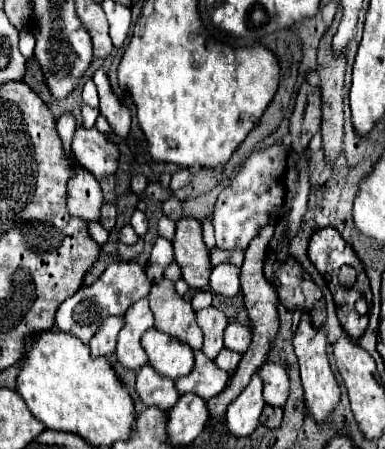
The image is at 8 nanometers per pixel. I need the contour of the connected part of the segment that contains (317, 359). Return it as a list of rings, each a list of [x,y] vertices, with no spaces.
[[[304,311],[300,325],[294,333],[294,345],[296,345],[296,357],[300,363],[300,375],[302,375],[302,385],[304,385],[304,397],[306,397],[306,409],[314,415],[316,421],[326,421],[334,407],[340,401],[340,387],[338,381],[328,367],[328,353],[326,353],[326,331],[324,329],[314,329],[310,313]]]

